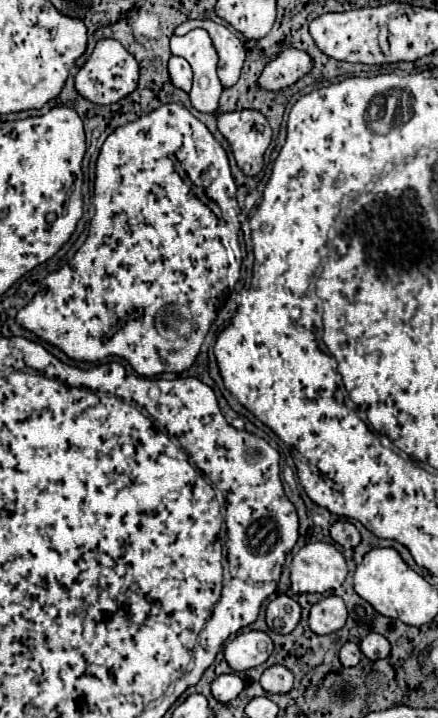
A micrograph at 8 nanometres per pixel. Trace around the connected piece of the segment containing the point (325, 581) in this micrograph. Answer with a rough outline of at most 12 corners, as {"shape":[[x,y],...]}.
{"shape":[[327,542],[305,544],[291,562],[291,590],[323,594],[347,564]]}

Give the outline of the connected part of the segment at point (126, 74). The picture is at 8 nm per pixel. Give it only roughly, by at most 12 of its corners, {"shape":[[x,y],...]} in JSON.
{"shape":[[99,40],[77,70],[77,92],[113,104],[137,88],[139,64]]}

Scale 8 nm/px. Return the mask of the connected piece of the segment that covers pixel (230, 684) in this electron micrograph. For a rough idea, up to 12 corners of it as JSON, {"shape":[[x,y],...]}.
{"shape":[[221,674],[211,684],[213,698],[231,702],[243,690],[237,674]]}

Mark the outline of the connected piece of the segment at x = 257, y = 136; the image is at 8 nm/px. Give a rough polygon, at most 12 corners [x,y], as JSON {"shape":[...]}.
{"shape":[[221,114],[219,132],[245,176],[257,176],[271,142],[263,114]]}

